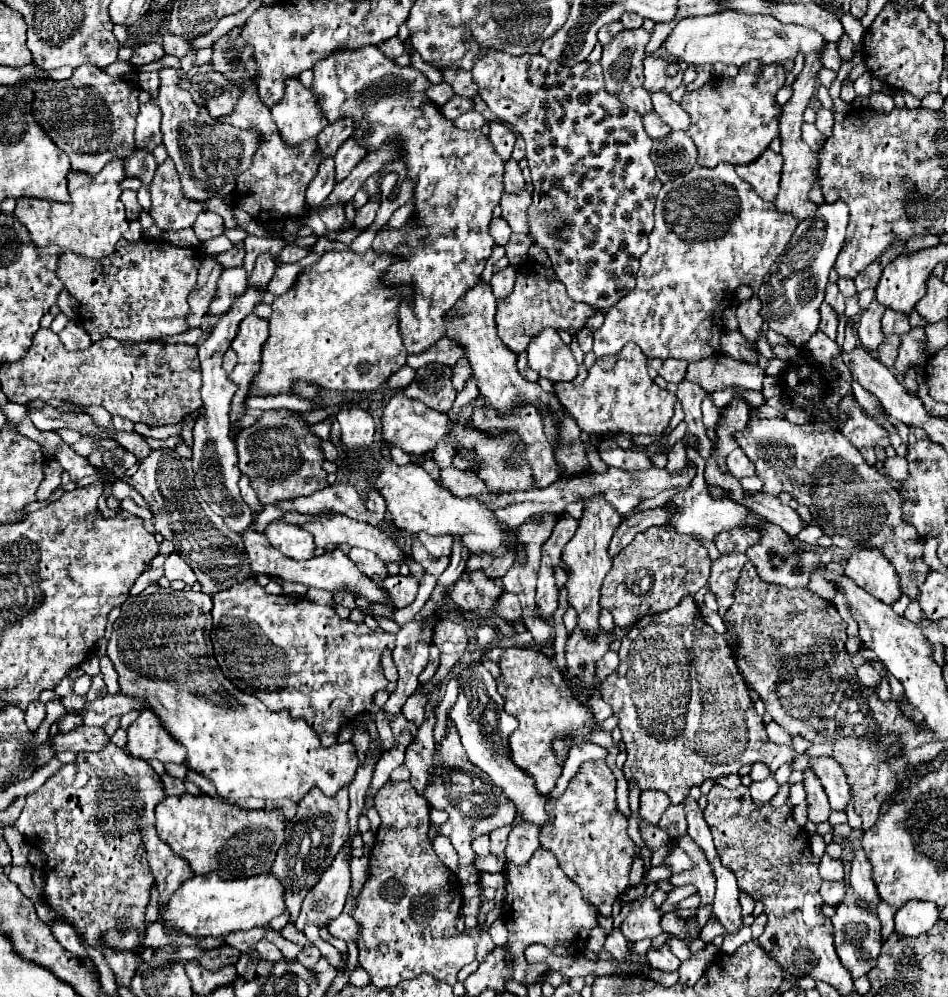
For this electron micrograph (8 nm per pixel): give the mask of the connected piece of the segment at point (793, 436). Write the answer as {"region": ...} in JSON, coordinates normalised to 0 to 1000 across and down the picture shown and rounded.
{"region":[[[797,417],[791,419],[785,433],[776,435],[776,441],[785,455],[797,465],[797,477],[806,481],[806,495],[819,497],[823,493],[831,493],[842,502],[842,506],[848,506],[854,510],[854,516],[859,520],[859,526],[867,530],[869,536],[873,536],[882,548],[886,550],[916,550],[924,548],[930,550],[935,560],[939,560],[945,566],[945,560],[954,564],[951,570],[947,570],[949,578],[949,590],[954,596],[958,596],[960,602],[968,602],[968,590],[973,582],[981,576],[981,568],[975,562],[973,550],[975,542],[968,538],[966,530],[962,526],[956,526],[951,522],[951,499],[945,489],[937,485],[932,477],[926,475],[924,469],[920,469],[909,455],[880,429],[873,425],[848,425],[838,427],[829,421],[802,421]]]}

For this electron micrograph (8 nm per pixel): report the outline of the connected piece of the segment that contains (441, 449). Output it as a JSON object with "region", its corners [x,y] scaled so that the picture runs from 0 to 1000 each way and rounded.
{"region":[[[465,443],[460,451],[456,453],[456,458],[464,469],[476,467],[479,456],[479,450],[473,443]]]}

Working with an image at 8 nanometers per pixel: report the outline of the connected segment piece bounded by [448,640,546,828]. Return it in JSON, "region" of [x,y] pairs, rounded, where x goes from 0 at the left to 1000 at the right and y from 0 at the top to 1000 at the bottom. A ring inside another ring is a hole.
{"region":[[[498,642],[492,650],[492,656],[485,660],[483,668],[479,670],[479,672],[485,672],[487,686],[485,686],[483,704],[473,712],[473,718],[477,720],[477,724],[481,726],[485,734],[485,740],[496,764],[500,764],[506,772],[511,772],[517,778],[519,786],[530,790],[536,802],[544,808],[546,826],[553,826],[553,822],[559,822],[561,826],[568,826],[572,830],[576,826],[576,812],[574,812],[576,800],[568,794],[568,790],[563,790],[563,782],[559,782],[559,778],[555,778],[555,774],[551,774],[551,770],[546,770],[542,762],[538,762],[536,742],[538,742],[538,736],[544,732],[546,722],[532,714],[532,702],[525,696],[523,682],[517,678],[517,674],[508,666],[504,666],[500,672],[492,670],[506,658],[508,658],[508,652]]]}

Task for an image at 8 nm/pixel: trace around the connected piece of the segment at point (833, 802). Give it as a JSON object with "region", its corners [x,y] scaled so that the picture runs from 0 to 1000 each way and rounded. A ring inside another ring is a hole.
{"region":[[[844,756],[835,764],[835,771],[845,773],[850,770],[857,770],[859,776],[867,782],[867,788],[876,802],[876,810],[884,812],[884,814],[892,812],[897,806],[897,800],[899,800],[899,792],[892,782],[892,776],[888,774],[888,768],[880,760],[873,760],[873,758],[852,760],[850,756]]]}

